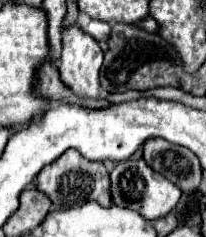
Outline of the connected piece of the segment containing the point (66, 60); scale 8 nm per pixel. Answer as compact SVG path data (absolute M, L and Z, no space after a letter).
M78 25L66 29L62 33L62 59L58 63L60 69L60 81L64 83L64 87L68 87L74 95L84 97L84 99L100 99L100 83L98 83L98 71L102 67L102 49L98 47L98 43L88 35L82 33L82 29L78 29Z

